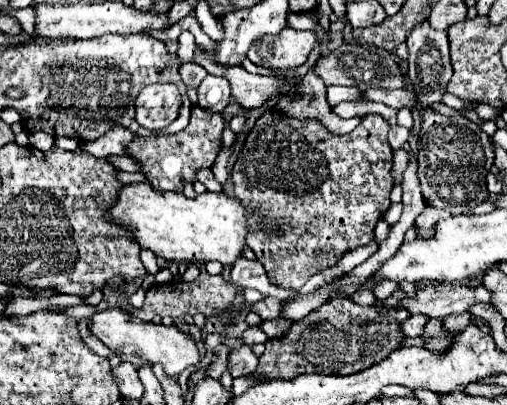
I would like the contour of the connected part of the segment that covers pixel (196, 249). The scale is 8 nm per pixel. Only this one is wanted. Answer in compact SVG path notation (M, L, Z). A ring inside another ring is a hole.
M145 183L125 185L121 189L117 205L109 211L115 223L129 227L135 241L143 249L151 249L155 255L167 261L219 261L233 265L243 257L245 237L249 235L249 219L257 215L253 207L245 207L235 195L203 193L195 199L185 199L181 193L155 191Z

